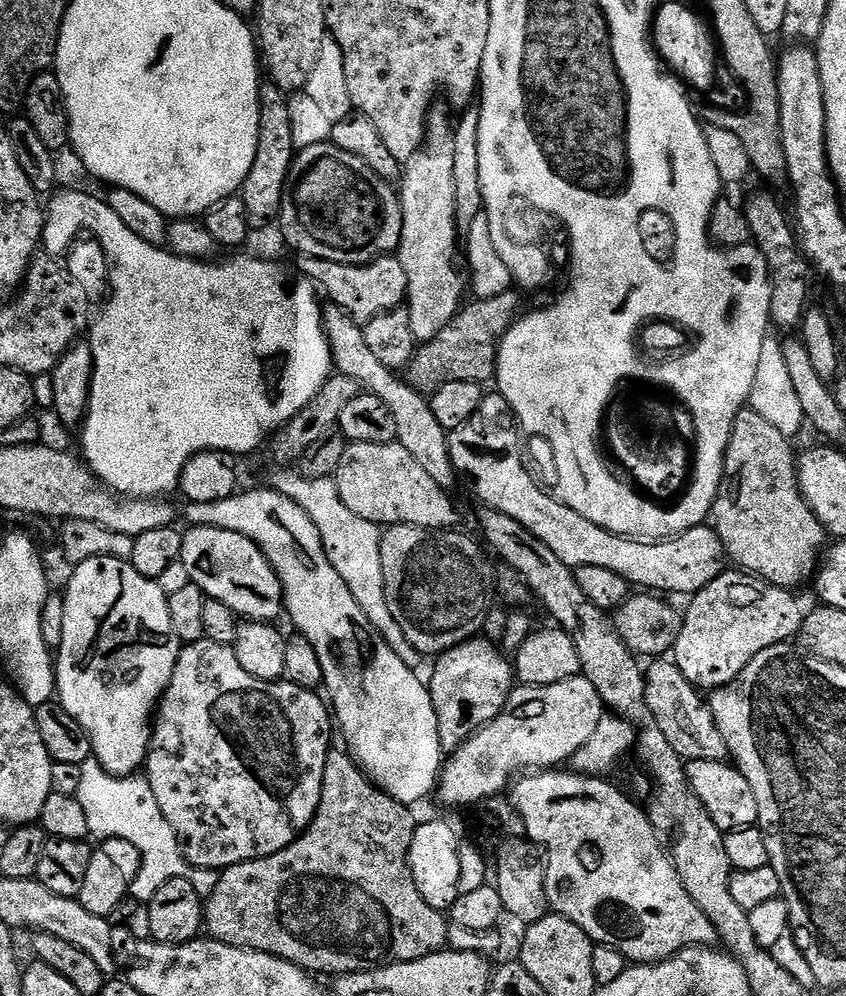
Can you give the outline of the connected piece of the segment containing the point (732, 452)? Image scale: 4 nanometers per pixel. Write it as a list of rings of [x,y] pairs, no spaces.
[[[745,406],[734,418],[734,430],[730,434],[730,446],[724,455],[724,477],[720,489],[713,502],[710,527],[718,534],[724,547],[725,557],[733,560],[737,569],[753,576],[760,577],[767,584],[779,588],[796,590],[803,580],[811,581],[818,568],[818,561],[825,551],[826,533],[822,522],[810,510],[800,493],[800,485],[796,483],[797,453],[792,453],[793,441],[782,434],[782,430],[774,430],[762,414],[758,414],[750,406]]]

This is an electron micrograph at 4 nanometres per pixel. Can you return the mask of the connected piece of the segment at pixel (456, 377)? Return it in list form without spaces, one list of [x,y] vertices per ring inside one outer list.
[[[519,291],[498,294],[498,298],[473,299],[461,307],[459,315],[452,320],[442,334],[423,341],[412,355],[406,369],[408,385],[422,393],[431,394],[446,386],[446,382],[491,381],[496,375],[496,356],[500,352],[502,338],[510,331],[521,315]]]

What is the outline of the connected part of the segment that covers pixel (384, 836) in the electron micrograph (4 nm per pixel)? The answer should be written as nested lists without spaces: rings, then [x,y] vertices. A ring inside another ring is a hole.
[[[332,750],[328,753],[326,770],[322,778],[322,798],[316,817],[308,823],[299,838],[290,846],[286,846],[286,850],[278,850],[278,854],[270,854],[266,858],[242,862],[223,869],[217,878],[217,885],[207,896],[204,905],[204,928],[211,939],[230,946],[249,948],[255,952],[274,954],[286,962],[296,964],[309,974],[325,972],[328,978],[345,976],[351,972],[374,970],[382,964],[401,964],[426,958],[430,954],[441,951],[447,945],[444,943],[448,940],[448,928],[450,929],[445,913],[434,910],[434,906],[426,906],[422,894],[418,894],[418,886],[414,886],[412,871],[408,869],[408,851],[414,827],[414,819],[412,820],[411,814],[408,813],[411,812],[409,805],[398,803],[394,798],[387,796],[381,788],[376,787],[347,751],[336,751]]]

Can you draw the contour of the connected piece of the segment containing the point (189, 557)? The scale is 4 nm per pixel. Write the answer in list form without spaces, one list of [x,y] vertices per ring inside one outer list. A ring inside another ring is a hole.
[[[205,524],[189,529],[184,532],[180,561],[186,566],[186,574],[190,574],[192,583],[199,586],[210,600],[226,602],[237,617],[279,621],[286,608],[284,587],[258,545],[242,534],[234,534],[234,530],[211,528]]]

